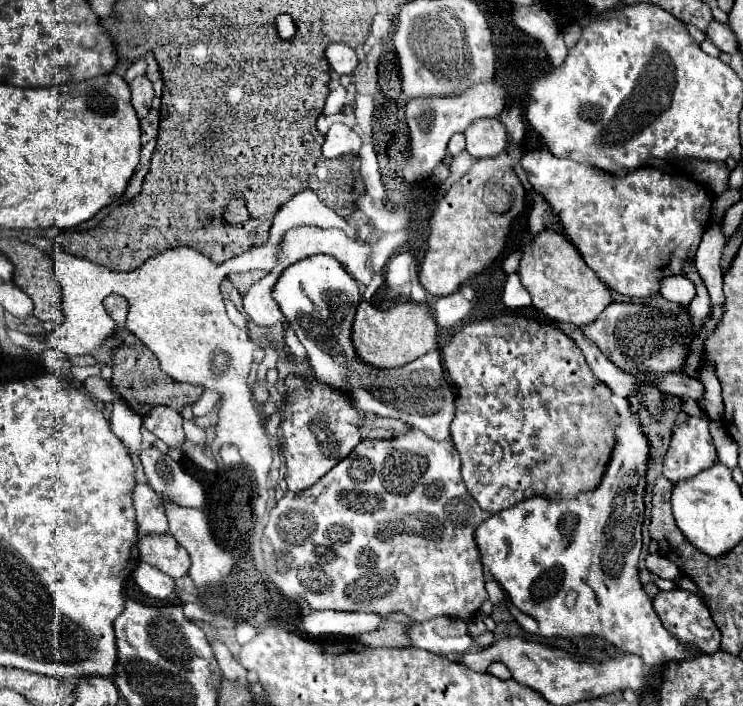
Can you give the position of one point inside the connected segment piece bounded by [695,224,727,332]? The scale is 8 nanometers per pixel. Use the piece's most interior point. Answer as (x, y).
(709, 252)

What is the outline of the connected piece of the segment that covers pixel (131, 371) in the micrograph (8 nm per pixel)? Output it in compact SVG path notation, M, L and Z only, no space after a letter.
M121 330L121 332L119 332L119 338L121 338L125 344L119 346L119 348L115 350L115 354L113 354L113 362L115 362L115 364L113 364L113 378L111 378L111 382L113 382L113 386L117 386L121 398L129 404L129 408L131 408L133 412L145 416L145 414L149 414L151 408L157 406L157 404L165 404L165 406L169 406L169 408L181 412L183 406L193 404L193 402L201 396L203 388L191 386L191 384L173 382L173 378L167 376L167 374L159 368L155 356L153 356L147 348L143 348L143 344L139 344L133 336L127 336L127 334Z

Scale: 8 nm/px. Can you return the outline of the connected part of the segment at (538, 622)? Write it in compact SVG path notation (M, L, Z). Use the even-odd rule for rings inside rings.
M631 410L631 416L621 416L621 426L619 426L619 440L615 444L615 454L611 458L611 464L605 472L605 478L603 482L599 484L597 490L593 492L581 492L577 494L575 498L571 500L565 500L565 502L553 502L553 500L545 500L545 498L533 498L533 500L527 500L527 502L519 502L499 514L493 514L489 516L487 520L483 520L475 532L475 540L477 540L477 546L479 546L479 552L481 552L481 562L483 566L489 568L489 572L493 574L493 578L503 586L509 602L513 604L515 612L513 618L515 622L523 628L523 632L527 634L535 634L535 636L563 636L563 638L577 638L577 636L601 636L603 640L611 642L617 650L621 652L627 652L627 654L635 654L639 656L647 666L659 666L659 664L665 664L665 662L671 662L671 660L685 660L685 658L691 658L695 656L695 652L691 648L685 648L681 646L661 624L659 616L655 614L653 606L651 606L651 598L645 594L641 582L639 582L639 568L637 568L637 562L639 562L639 554L641 554L641 524L643 524L643 492L645 492L645 462L647 462L647 452L649 452L649 446L647 446L647 440L645 436L641 434L641 428L639 428L639 422L635 418L635 412L637 410ZM573 590L577 596L575 596L575 604L573 606L567 606L565 604L565 596L567 592Z

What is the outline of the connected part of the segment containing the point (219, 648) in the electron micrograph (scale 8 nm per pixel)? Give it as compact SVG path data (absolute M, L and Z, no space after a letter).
M213 640L213 642L211 642L211 648L213 648L213 654L215 654L215 658L217 658L217 664L219 664L223 676L229 678L229 680L239 680L241 686L247 688L247 678L245 678L247 672L245 672L245 668L239 666L239 662L231 656L229 648L227 648L223 642L219 642L219 640Z

